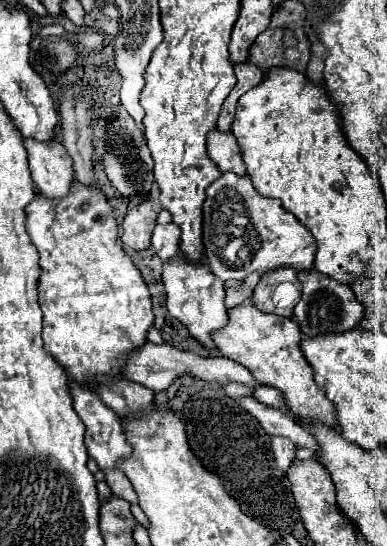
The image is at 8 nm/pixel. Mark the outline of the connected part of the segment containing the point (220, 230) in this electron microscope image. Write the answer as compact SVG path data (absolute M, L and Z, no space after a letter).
M233 171L221 173L221 177L207 187L207 199L203 203L203 245L211 271L221 281L231 281L231 279L243 281L251 271L265 273L269 269L285 267L285 265L295 267L299 271L307 271L311 269L315 255L315 243L309 229L297 217L293 217L293 213L283 209L279 199L267 199L261 193L257 193L249 175L239 177Z

